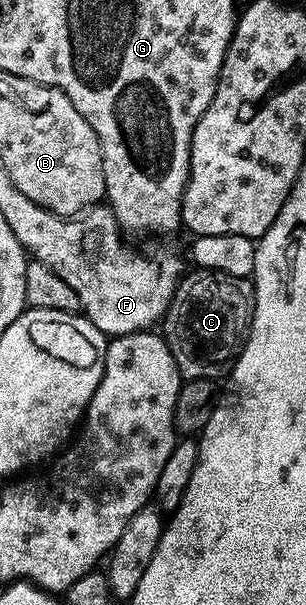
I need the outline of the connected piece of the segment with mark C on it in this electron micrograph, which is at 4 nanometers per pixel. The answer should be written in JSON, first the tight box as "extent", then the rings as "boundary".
{"extent":[164,268,254,381],"boundary":[[[195,268],[193,272],[183,276],[170,300],[164,318],[164,336],[186,381],[225,378],[246,346],[246,334],[250,332],[250,320],[254,317],[254,282],[250,277],[233,277],[207,269]]]}

